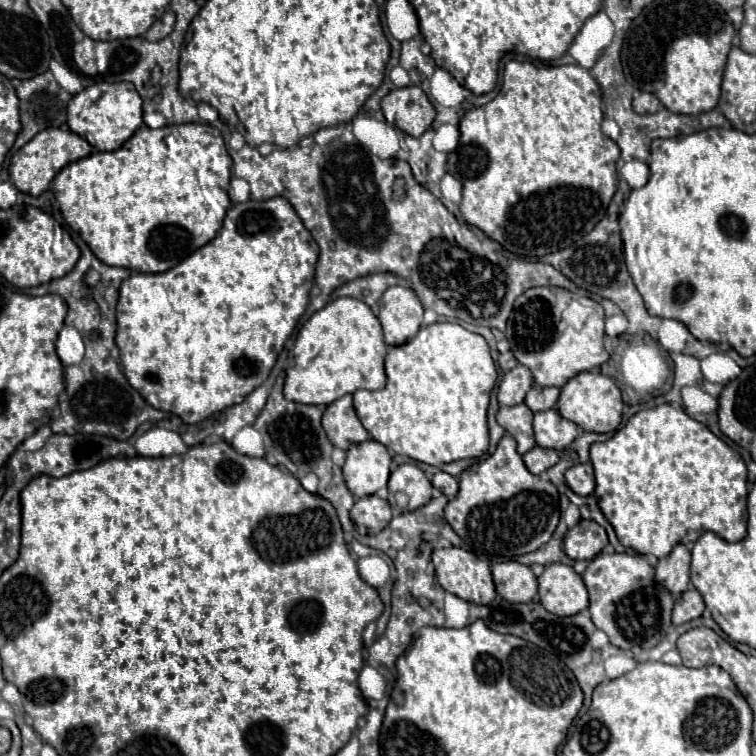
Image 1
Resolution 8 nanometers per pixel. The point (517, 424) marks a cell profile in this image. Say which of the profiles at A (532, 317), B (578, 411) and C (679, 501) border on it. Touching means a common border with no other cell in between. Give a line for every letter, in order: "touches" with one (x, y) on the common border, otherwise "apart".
A: apart
B: apart
C: apart

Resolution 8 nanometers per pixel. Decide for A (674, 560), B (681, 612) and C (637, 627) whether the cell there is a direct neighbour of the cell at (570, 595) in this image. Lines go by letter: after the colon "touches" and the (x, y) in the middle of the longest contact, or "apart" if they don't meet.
A: apart
B: apart
C: touches (587, 591)

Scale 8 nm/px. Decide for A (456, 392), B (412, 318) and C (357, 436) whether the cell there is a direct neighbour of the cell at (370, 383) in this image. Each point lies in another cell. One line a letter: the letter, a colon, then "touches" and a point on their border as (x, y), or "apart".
A: touches (385, 376)
B: touches (382, 333)
C: touches (338, 398)

